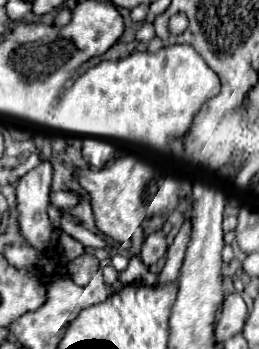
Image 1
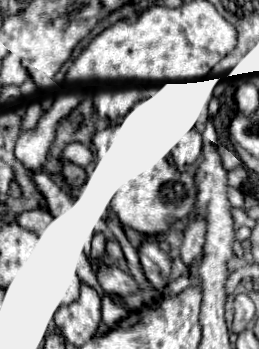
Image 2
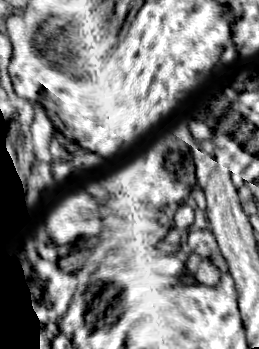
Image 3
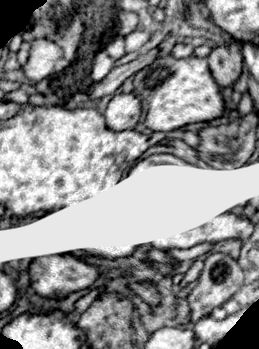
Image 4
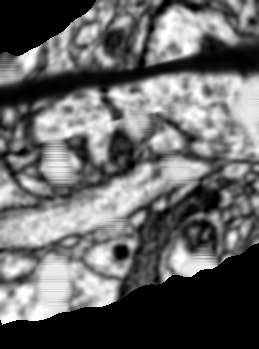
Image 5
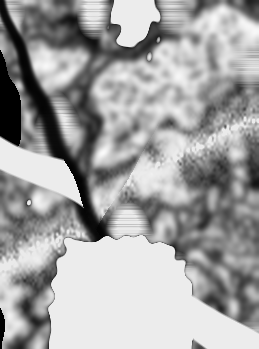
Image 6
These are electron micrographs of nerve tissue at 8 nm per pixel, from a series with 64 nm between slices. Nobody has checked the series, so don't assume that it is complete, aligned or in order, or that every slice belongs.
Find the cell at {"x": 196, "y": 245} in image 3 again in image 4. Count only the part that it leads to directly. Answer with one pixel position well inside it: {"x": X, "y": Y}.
{"x": 223, "y": 62}

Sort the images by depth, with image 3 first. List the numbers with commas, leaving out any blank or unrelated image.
3, 5, 1, 2, 6, 4

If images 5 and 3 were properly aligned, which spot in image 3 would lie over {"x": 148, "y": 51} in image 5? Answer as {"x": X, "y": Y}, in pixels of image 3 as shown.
{"x": 97, "y": 148}

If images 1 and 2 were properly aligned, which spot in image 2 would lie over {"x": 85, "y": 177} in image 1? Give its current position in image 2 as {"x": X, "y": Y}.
{"x": 90, "y": 134}

